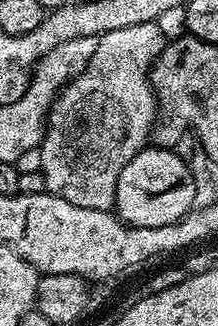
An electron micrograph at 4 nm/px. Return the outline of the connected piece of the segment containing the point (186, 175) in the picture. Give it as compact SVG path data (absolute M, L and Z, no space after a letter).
M153 146L142 147L139 153L135 153L135 157L131 157L131 161L127 161L127 165L123 165L123 173L119 173L115 214L132 227L177 223L194 210L199 199L197 180L189 164L176 150L168 151L165 147Z

